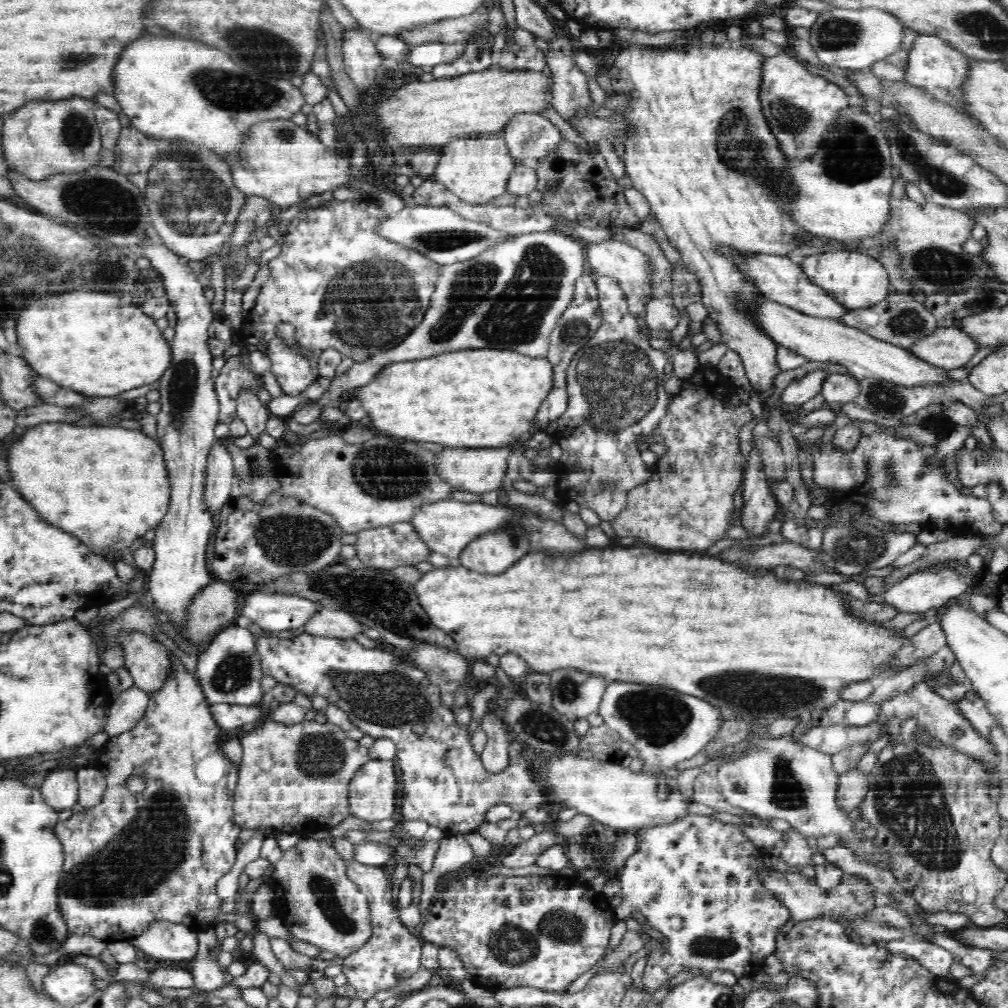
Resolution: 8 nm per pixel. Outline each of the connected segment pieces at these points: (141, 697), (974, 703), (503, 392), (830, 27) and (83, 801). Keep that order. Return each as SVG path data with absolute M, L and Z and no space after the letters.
M134 684L124 690L116 700L110 702L110 713L104 724L104 730L110 738L130 730L144 715L149 704L150 695Z
M976 693L974 700L968 700L966 694L962 698L958 698L956 702L950 701L951 704L958 710L958 713L970 724L971 729L991 746L991 752L998 757L997 747L992 744L992 728L1002 728L1002 723L998 716L990 712L990 705L982 699L982 696Z
M480 348L390 364L379 370L376 378L366 386L351 392L348 398L354 398L360 404L360 408L370 416L369 428L380 434L398 436L398 439L407 441L438 442L452 448L501 449L520 442L520 436L526 436L530 422L536 418L540 402L550 388L552 365L546 357L533 359L511 350Z
M876 8L864 10L824 10L818 12L814 24L810 26L809 42L819 60L830 66L860 70L870 67L880 58L900 48L903 25L894 16Z
M94 766L76 769L76 778L79 784L79 804L84 810L95 807L102 802L107 789L105 773Z

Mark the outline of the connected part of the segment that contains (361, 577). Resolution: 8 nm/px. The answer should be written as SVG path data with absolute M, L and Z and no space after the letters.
M336 562L312 572L280 574L276 578L256 582L256 586L268 592L299 596L316 606L345 610L361 625L376 628L381 633L379 638L395 646L407 646L414 640L421 640L458 649L453 638L438 628L418 605L412 583L396 578L390 569L350 568Z

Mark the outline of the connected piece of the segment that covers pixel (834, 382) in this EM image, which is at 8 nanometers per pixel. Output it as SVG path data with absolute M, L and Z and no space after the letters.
M834 374L825 375L822 378L820 392L825 400L831 405L832 410L837 413L840 406L846 402L853 401L861 392L861 383L856 383L848 375Z

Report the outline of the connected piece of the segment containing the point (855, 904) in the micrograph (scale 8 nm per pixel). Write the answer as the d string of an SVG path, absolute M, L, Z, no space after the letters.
M748 854L748 857L750 857L751 862L749 868L752 868L752 872L760 879L760 885L770 891L774 899L785 904L793 912L793 920L795 922L806 920L806 918L816 918L816 916L831 919L844 916L850 921L854 920L858 914L862 914L864 910L872 908L879 901L873 894L874 888L862 878L846 876L833 891L824 895L822 889L814 883L814 879L800 875L800 871L786 872L785 867L776 869L761 859L755 860L755 856L751 856L751 854Z

